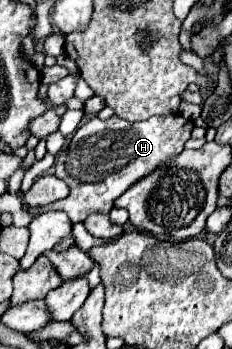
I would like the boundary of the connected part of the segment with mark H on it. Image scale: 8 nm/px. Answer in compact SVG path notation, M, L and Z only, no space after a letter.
M181 114L151 116L149 120L141 120L141 122L127 122L119 116L111 116L109 120L99 120L99 118L87 120L77 128L77 132L73 134L73 140L69 142L69 148L65 148L59 154L57 166L55 166L55 176L67 182L67 186L71 188L71 194L65 200L39 208L37 214L47 210L63 210L69 216L69 220L75 224L75 222L83 222L91 212L109 212L113 208L115 198L119 198L125 190L129 190L139 178L149 176L155 168L161 168L165 162L177 156L183 144L191 138L192 130L191 120L185 120Z

